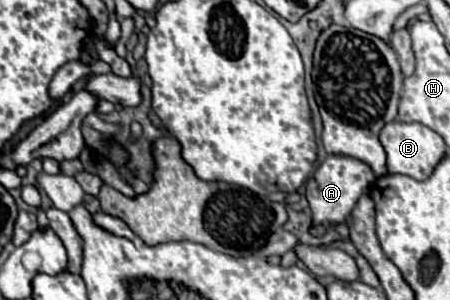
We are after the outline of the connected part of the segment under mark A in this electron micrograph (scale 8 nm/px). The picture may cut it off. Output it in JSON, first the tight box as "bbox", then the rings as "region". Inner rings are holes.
{"bbox":[305,154,375,236],"region":[[[337,154],[327,156],[327,160],[309,178],[307,188],[305,188],[309,206],[313,212],[313,234],[321,236],[325,232],[323,224],[333,226],[339,222],[347,222],[359,196],[369,192],[371,182],[375,182],[375,174],[369,164],[365,164],[353,156],[337,156]]]}

